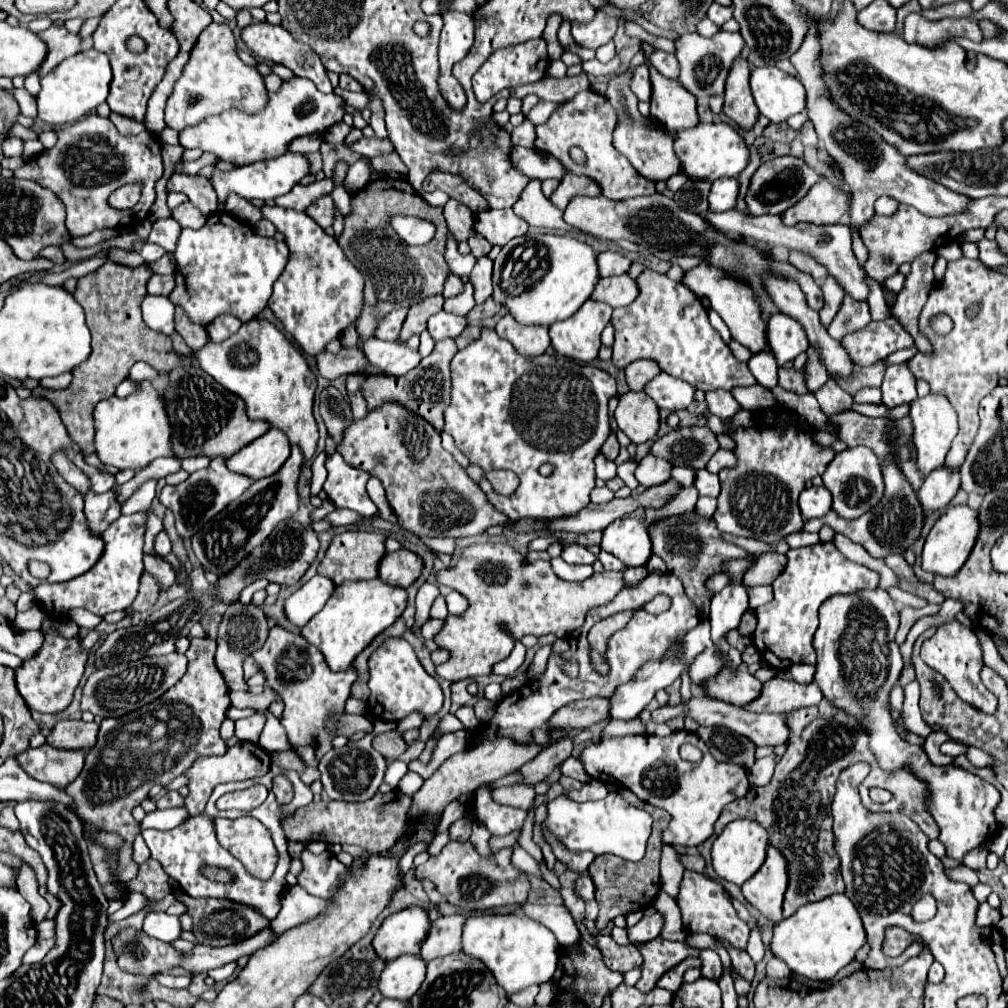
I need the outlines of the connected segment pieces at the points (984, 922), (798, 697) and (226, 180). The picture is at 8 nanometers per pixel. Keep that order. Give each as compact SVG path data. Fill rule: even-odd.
M981 903L979 911L977 911L977 925L981 927L991 927L997 925L1001 919L1001 911L993 909L989 903Z
M775 677L763 683L763 693L751 705L743 705L743 709L751 713L791 713L801 707L819 705L821 699L821 689L815 683L799 685Z
M287 151L283 157L275 157L271 161L259 161L259 163L251 163L251 165L241 165L241 167L235 167L231 171L215 169L211 175L211 185L217 193L219 205L225 205L227 197L231 193L237 193L239 197L245 197L249 201L251 199L269 201L269 199L275 199L279 195L289 193L289 189L293 189L309 173L311 173L311 163L307 161L307 157L301 153Z

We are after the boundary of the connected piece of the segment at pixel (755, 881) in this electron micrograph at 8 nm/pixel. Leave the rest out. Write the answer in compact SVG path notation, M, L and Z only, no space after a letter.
M769 847L765 863L751 879L743 883L741 891L747 903L751 903L761 915L765 915L773 923L779 923L783 919L781 903L785 889L787 889L787 863L775 847Z

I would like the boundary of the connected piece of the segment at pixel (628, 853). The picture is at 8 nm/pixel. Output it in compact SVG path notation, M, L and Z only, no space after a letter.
M561 795L547 803L547 817L539 823L541 833L551 833L571 853L591 851L595 855L613 853L627 861L639 861L645 855L645 845L651 835L651 815L627 801L587 801L575 803Z

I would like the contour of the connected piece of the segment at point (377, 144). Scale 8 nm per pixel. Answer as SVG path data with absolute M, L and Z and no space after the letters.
M363 137L355 145L351 145L351 149L365 157L377 157L377 155L387 155L387 153L395 151L395 147L391 145L389 139L377 139L377 137L371 137L371 139Z

